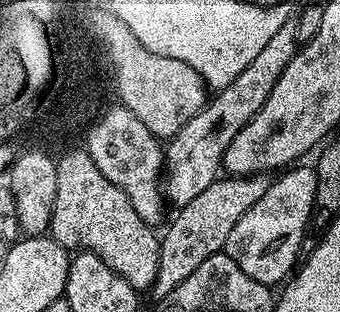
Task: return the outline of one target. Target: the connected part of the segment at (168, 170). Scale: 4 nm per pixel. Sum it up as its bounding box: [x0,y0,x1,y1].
[163,18,298,208]

